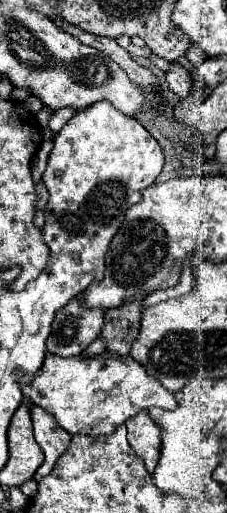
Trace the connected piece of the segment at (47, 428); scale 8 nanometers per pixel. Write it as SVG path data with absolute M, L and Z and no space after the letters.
M35 404L29 406L31 408L31 418L33 418L33 434L37 444L41 446L41 450L45 452L45 462L41 464L41 468L35 472L35 480L41 480L43 476L47 476L57 458L67 450L71 434L67 434L51 414L47 414L43 408L37 408Z

